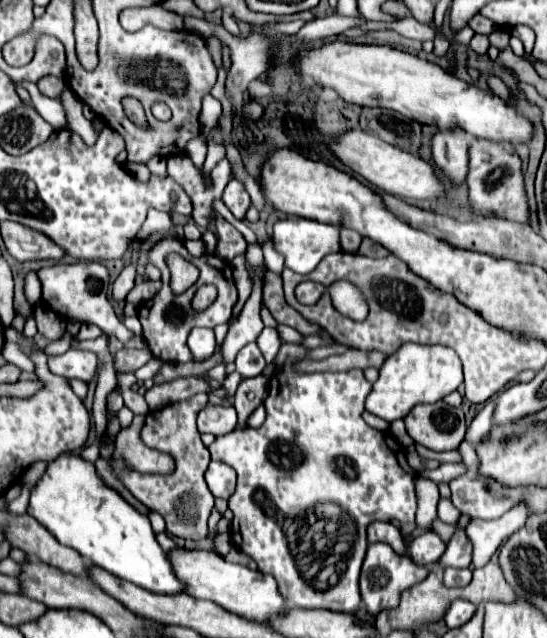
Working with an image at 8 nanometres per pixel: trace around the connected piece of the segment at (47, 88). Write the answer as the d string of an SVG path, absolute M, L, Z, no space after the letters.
M46 76L46 78L40 78L38 88L48 98L60 98L60 94L64 90L64 80L62 78L54 78L54 76Z

